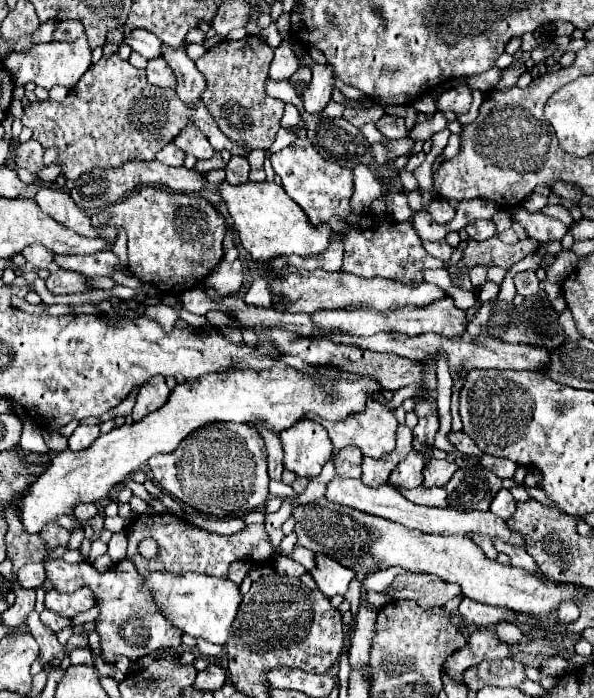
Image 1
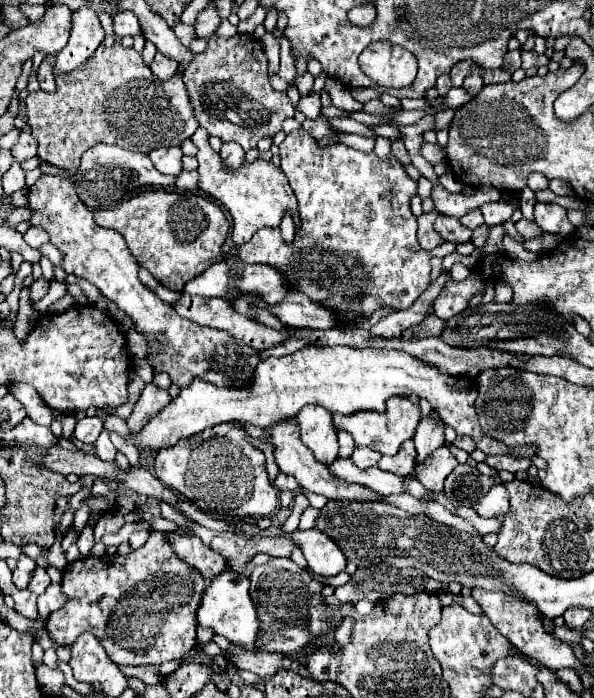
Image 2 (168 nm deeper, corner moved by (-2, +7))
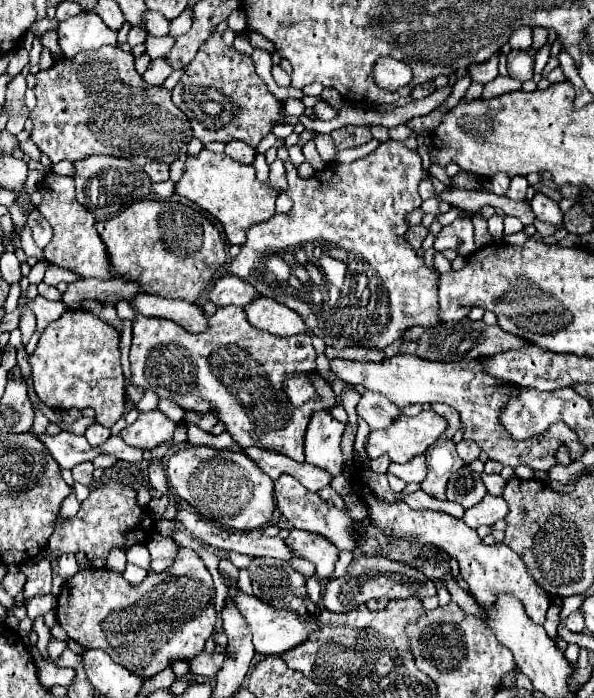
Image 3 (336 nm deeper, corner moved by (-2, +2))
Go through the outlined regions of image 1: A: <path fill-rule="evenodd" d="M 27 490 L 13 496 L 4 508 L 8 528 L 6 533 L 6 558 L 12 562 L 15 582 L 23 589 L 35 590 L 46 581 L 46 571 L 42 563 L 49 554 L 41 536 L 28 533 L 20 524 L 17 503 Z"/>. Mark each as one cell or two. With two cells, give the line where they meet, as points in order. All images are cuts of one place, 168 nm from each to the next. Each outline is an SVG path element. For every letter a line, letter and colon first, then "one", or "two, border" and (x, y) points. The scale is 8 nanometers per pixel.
A: two, border (41, 562), (24, 564), (15, 573)

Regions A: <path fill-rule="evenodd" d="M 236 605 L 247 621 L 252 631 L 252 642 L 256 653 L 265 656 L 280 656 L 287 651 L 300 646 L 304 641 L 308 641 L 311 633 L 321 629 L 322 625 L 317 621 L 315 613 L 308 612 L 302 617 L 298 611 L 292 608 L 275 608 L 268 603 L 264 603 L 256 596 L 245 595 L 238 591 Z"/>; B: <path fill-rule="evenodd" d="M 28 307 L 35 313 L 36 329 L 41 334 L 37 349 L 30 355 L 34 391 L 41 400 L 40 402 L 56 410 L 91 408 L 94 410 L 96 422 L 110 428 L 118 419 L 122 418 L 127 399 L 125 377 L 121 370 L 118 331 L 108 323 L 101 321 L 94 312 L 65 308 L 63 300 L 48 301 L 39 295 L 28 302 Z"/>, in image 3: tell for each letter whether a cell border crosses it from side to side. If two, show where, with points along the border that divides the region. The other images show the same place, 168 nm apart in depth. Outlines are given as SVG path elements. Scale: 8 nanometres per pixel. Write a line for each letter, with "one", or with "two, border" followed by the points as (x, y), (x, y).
A: one
B: two, border (67, 308), (53, 321), (41, 334)

